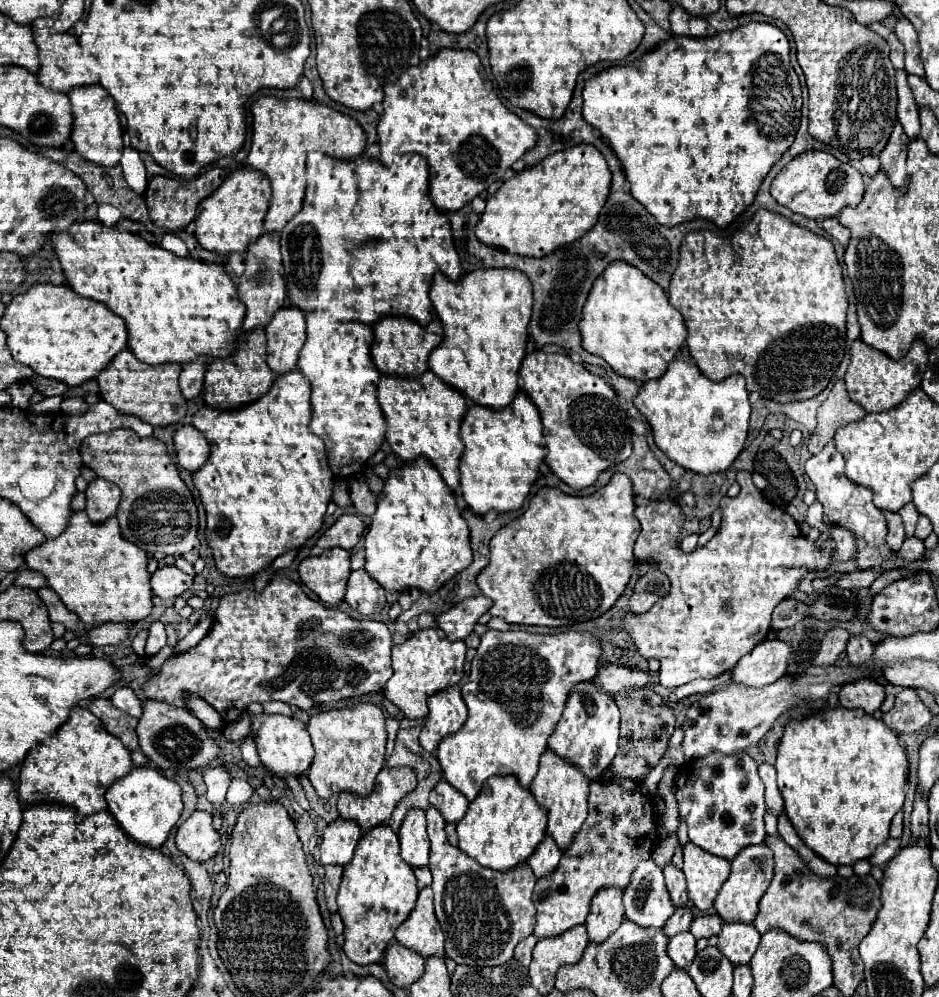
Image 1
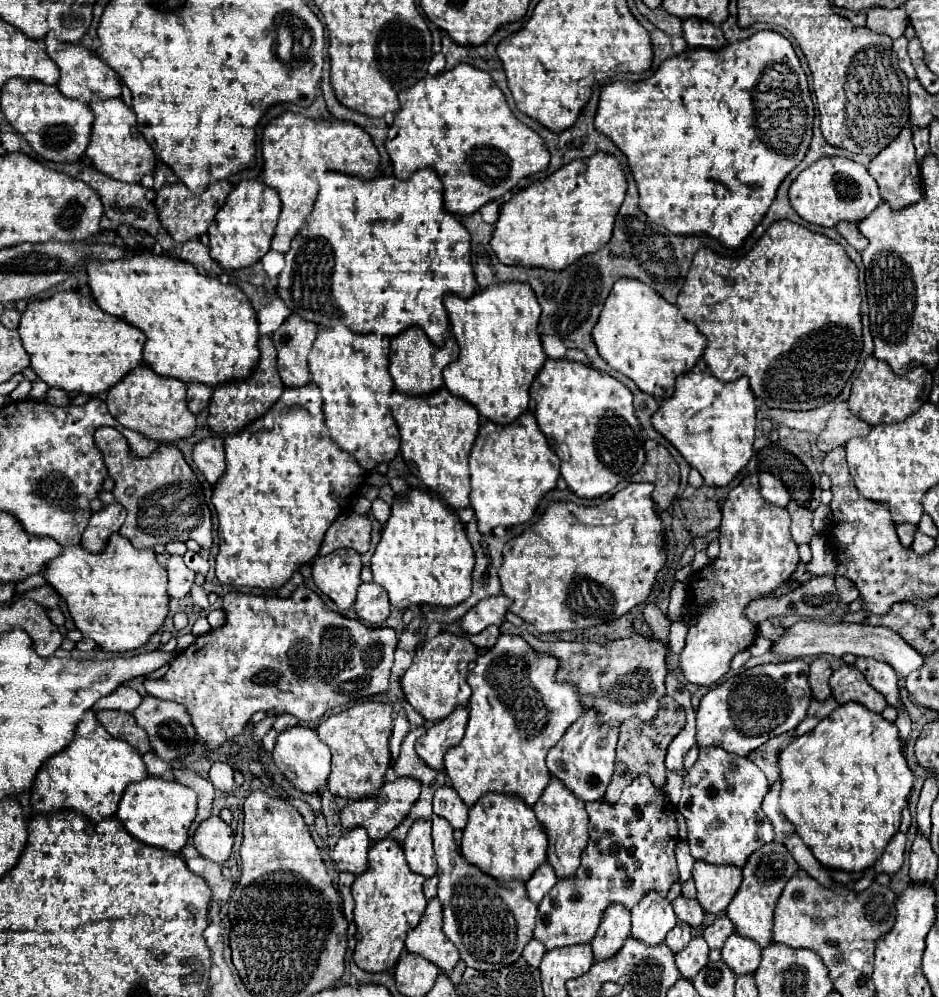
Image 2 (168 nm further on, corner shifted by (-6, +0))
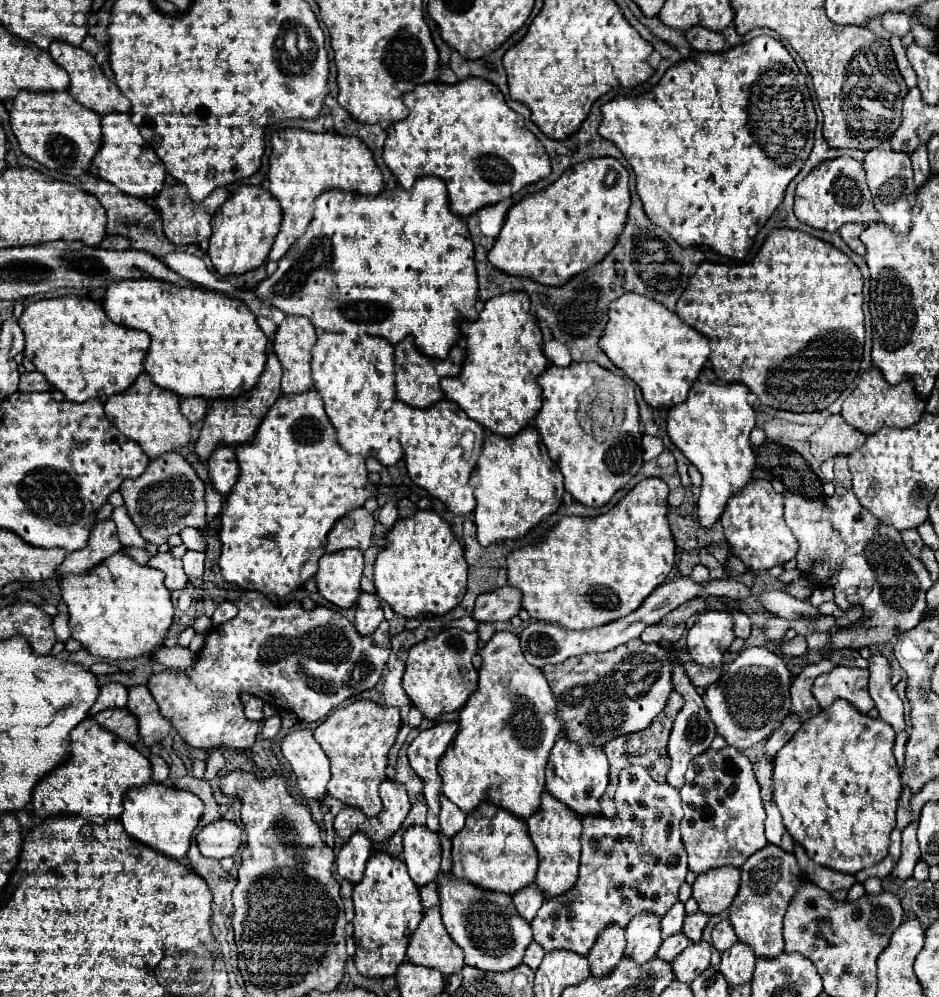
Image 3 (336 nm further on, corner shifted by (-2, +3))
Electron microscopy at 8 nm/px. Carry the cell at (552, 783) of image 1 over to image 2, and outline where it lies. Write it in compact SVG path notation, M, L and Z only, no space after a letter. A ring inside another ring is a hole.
M551 776L547 788L543 790L541 798L533 806L533 812L547 830L547 836L549 836L547 858L549 858L557 878L575 876L575 872L579 868L579 856L585 850L587 840L589 840L589 834L587 834L589 818L587 818L583 800L579 800L573 792L567 792L567 788L563 788L563 784L559 784L559 780L553 780L553 776Z

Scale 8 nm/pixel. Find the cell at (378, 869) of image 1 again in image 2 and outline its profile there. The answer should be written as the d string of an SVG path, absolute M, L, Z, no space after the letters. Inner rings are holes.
M389 838L375 842L369 850L367 872L355 876L351 894L355 900L355 924L357 946L353 952L355 964L365 972L385 972L397 964L401 950L405 948L405 936L415 928L425 912L427 898L423 896L425 878L411 872L405 862L403 848Z

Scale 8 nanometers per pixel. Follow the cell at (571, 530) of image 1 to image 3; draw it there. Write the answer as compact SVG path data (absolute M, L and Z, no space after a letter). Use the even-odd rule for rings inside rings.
M643 479L609 513L599 515L599 517L563 517L559 521L559 525L541 543L537 543L535 547L527 545L527 547L523 547L519 551L513 551L507 557L507 563L509 563L509 575L507 575L509 577L509 585L513 585L513 587L523 591L523 609L527 609L531 619L545 621L545 623L559 625L559 627L567 627L567 629L591 629L591 627L607 625L607 623L611 623L611 621L615 621L619 617L629 615L631 611L639 609L639 605L645 601L645 597L665 581L665 577L669 575L669 571L675 565L675 539L673 539L673 533L671 533L671 527L669 527L669 521L667 521L667 503L665 503L667 495L669 495L667 483L663 483L661 479Z

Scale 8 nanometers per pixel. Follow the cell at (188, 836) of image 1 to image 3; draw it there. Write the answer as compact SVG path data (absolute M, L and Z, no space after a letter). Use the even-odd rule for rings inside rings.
M227 819L213 821L197 833L199 851L211 859L235 855L235 851L241 847L241 841L243 841L241 827L237 827L233 821Z

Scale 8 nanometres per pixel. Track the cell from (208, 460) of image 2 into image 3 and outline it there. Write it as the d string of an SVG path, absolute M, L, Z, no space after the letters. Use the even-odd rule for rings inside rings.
M219 447L209 461L209 477L211 485L219 493L229 493L239 477L239 463L235 457L235 451L231 447Z

